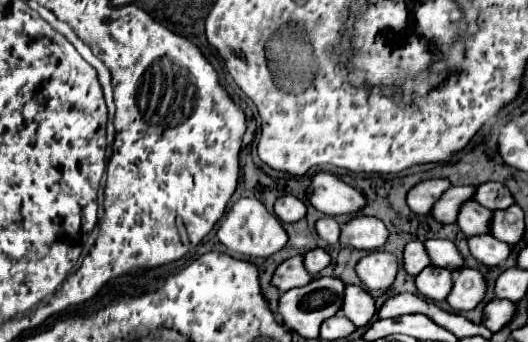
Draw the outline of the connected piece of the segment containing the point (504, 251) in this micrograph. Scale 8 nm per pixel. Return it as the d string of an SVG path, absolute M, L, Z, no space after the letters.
M476 235L476 237L466 237L468 249L476 261L480 261L486 267L496 267L500 265L508 255L510 247L492 235Z

